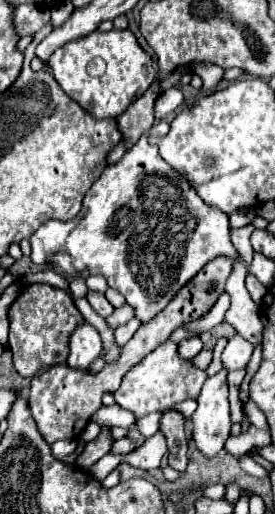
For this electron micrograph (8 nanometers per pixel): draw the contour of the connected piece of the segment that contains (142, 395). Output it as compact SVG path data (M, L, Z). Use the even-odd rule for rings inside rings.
M166 341L156 350L156 357L143 359L132 370L128 370L120 388L114 392L114 398L116 404L130 410L136 418L142 418L152 412L164 412L184 400L190 398L196 400L204 380L206 380L206 372L194 370L194 366L190 366L188 360L182 360L178 356L178 344Z

